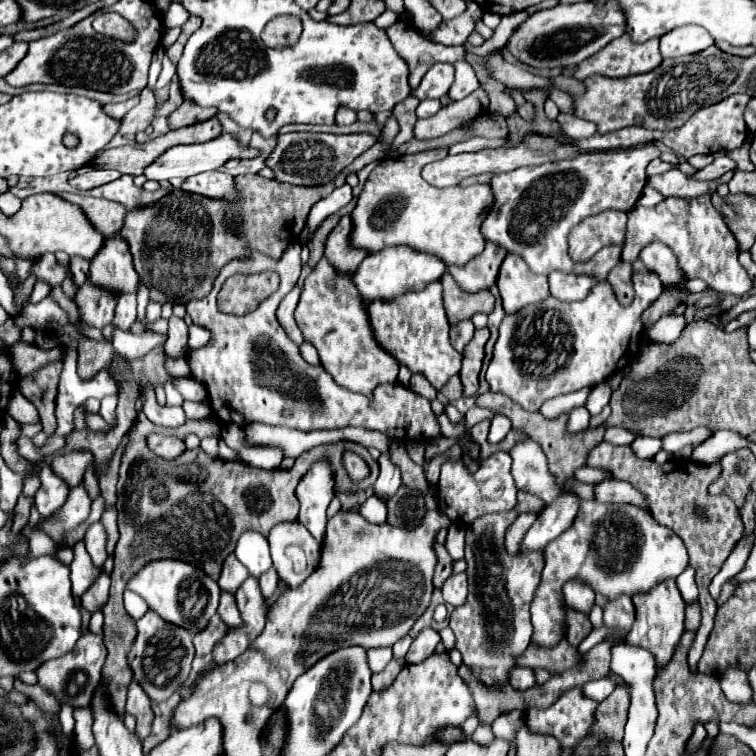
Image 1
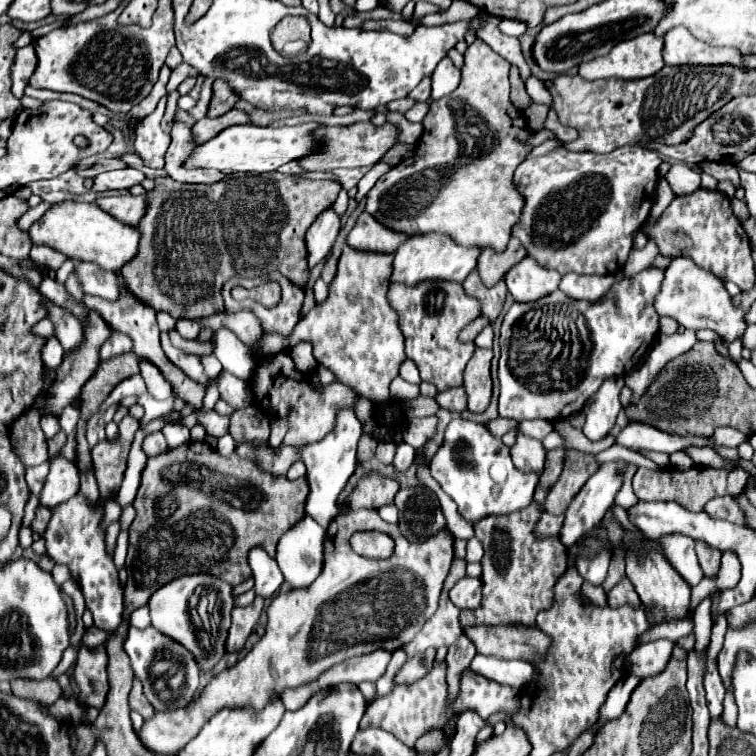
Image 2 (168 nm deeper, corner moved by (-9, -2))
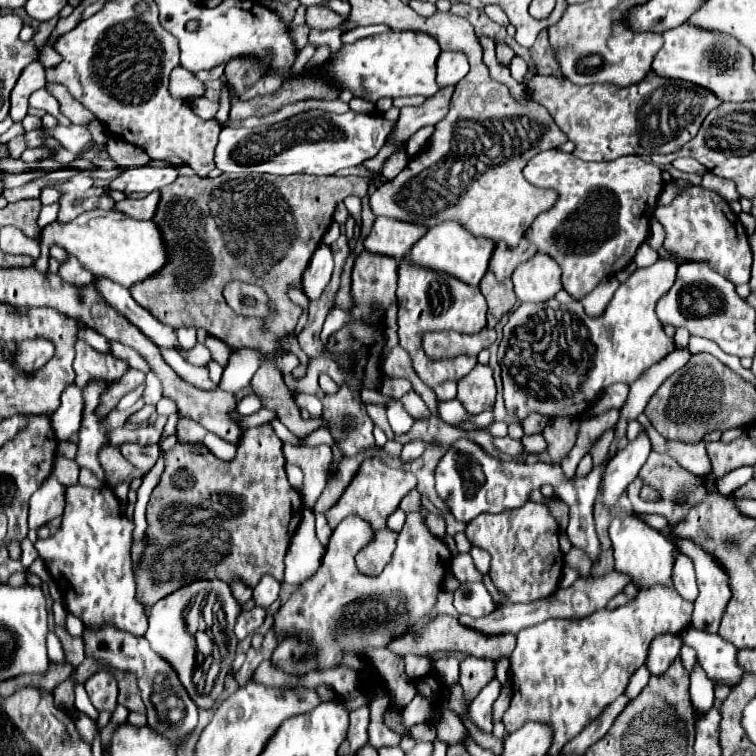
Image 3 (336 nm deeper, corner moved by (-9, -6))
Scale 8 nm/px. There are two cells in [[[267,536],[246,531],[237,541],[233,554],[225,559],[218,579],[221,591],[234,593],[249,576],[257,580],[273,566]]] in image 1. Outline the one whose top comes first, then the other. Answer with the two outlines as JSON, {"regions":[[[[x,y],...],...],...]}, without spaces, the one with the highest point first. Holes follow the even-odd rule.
{"regions":[[[[257,531],[244,532],[237,541],[233,555],[248,570],[249,576],[257,580],[273,566],[267,536]]],[[[231,554],[224,561],[222,573],[217,582],[221,591],[233,594],[248,577],[248,570],[236,559],[235,555]]]]}

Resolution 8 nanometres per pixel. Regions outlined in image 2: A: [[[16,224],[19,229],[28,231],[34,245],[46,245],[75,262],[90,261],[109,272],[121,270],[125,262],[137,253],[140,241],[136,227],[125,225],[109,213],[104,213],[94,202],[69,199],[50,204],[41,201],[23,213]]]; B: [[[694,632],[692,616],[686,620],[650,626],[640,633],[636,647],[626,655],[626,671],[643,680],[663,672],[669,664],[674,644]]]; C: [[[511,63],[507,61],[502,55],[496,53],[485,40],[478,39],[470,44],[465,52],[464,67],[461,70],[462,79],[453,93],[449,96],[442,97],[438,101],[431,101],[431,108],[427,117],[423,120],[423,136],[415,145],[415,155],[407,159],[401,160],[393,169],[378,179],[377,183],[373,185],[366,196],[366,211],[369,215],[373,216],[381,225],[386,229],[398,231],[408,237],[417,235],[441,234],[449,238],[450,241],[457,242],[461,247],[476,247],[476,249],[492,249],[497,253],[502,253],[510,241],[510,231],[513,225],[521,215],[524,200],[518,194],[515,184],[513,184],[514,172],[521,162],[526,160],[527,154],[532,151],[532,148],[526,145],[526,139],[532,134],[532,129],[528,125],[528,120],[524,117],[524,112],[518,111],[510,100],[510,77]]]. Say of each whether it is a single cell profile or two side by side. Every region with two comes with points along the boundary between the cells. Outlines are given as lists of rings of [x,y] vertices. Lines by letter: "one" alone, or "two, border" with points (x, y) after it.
A: two, border (51, 204), (40, 217), (28, 230)
B: two, border (674, 643), (668, 638), (658, 638), (636, 646)
C: one

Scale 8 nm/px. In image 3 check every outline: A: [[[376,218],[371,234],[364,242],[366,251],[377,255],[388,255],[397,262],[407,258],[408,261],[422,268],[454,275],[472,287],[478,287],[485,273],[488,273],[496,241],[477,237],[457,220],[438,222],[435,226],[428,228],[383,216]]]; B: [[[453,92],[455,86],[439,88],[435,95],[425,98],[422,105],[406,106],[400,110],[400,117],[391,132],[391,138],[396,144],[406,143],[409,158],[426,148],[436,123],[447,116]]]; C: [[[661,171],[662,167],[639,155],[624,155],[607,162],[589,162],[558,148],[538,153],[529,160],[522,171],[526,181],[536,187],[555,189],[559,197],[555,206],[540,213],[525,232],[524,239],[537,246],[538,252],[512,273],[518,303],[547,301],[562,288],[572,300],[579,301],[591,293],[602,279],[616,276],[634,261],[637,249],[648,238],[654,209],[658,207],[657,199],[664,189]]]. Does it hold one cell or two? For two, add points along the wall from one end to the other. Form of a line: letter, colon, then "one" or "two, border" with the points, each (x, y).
A: two, border (428, 228), (414, 243), (407, 257)
B: two, border (434, 126), (429, 124), (421, 127), (406, 142)
C: two, border (538, 252), (547, 252), (557, 262), (561, 270), (563, 287)

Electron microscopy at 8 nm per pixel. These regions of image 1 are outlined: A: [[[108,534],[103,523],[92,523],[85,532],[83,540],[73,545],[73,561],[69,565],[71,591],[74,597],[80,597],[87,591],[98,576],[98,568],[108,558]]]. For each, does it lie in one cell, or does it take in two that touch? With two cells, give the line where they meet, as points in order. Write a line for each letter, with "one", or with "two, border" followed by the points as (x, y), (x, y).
A: two, border (83, 540), (85, 550), (91, 558), (91, 563), (97, 569)

